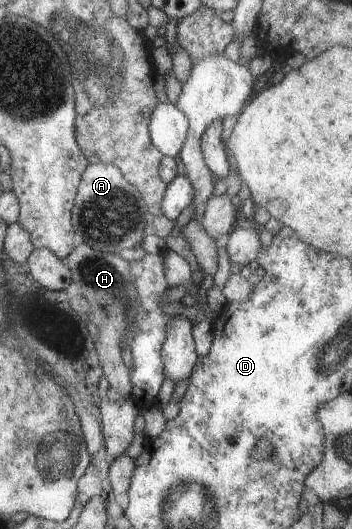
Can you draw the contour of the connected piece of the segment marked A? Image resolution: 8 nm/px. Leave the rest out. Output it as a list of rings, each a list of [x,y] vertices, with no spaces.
[[[89,163],[81,176],[72,211],[73,228],[81,234],[81,242],[97,251],[119,255],[121,250],[141,246],[149,219],[137,188],[125,180],[117,166]]]

